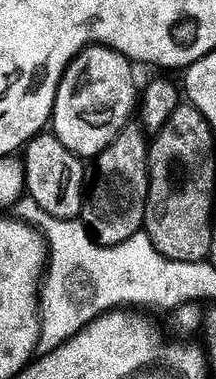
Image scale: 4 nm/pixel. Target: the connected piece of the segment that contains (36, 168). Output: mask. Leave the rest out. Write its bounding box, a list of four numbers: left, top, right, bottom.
[24,132,85,220]

